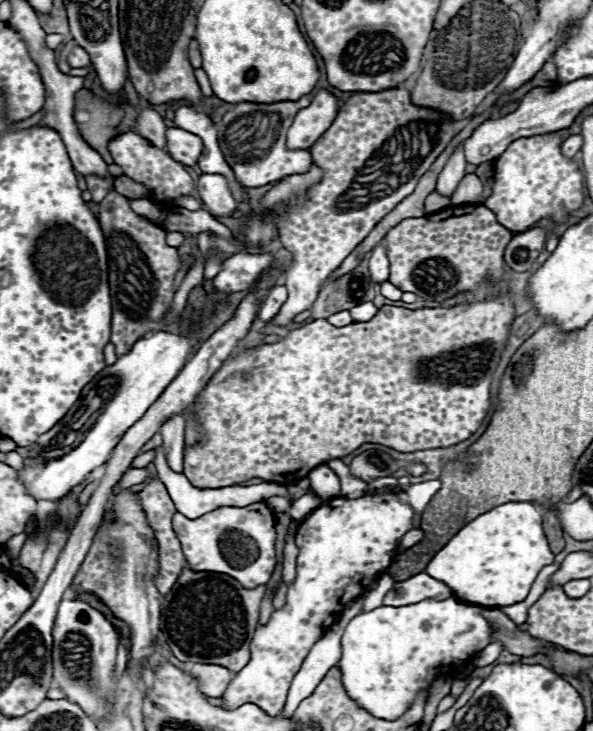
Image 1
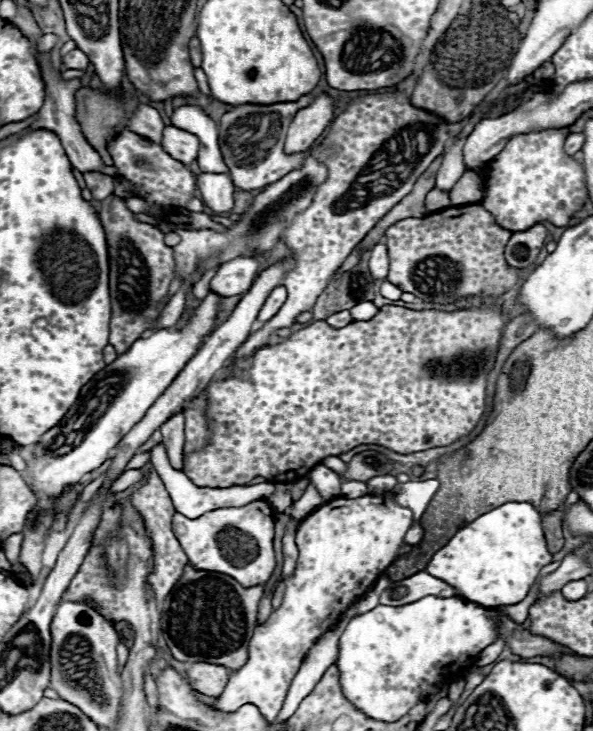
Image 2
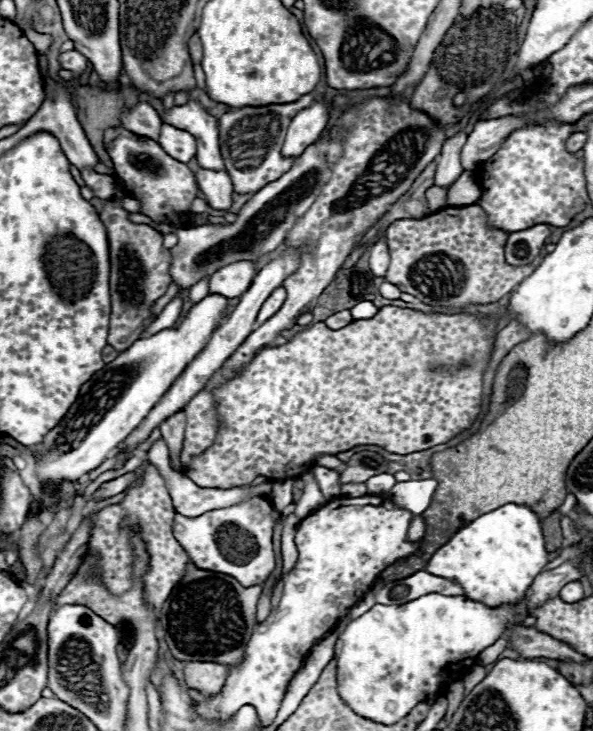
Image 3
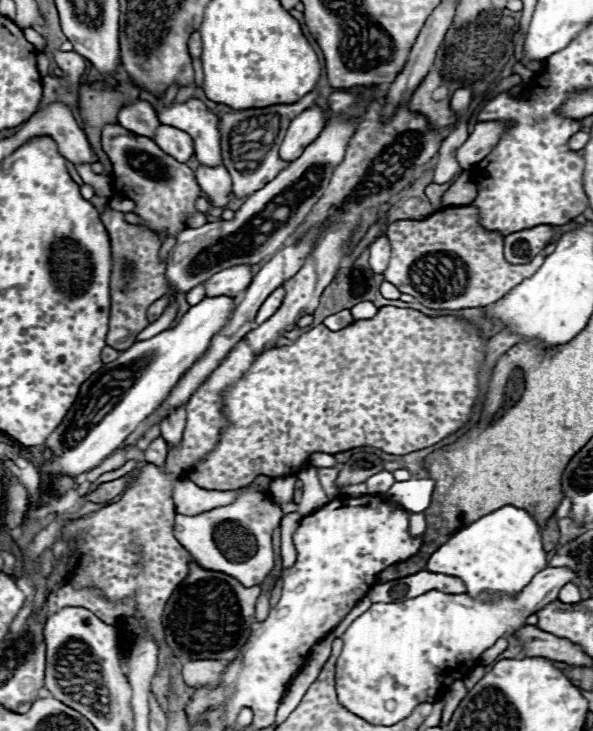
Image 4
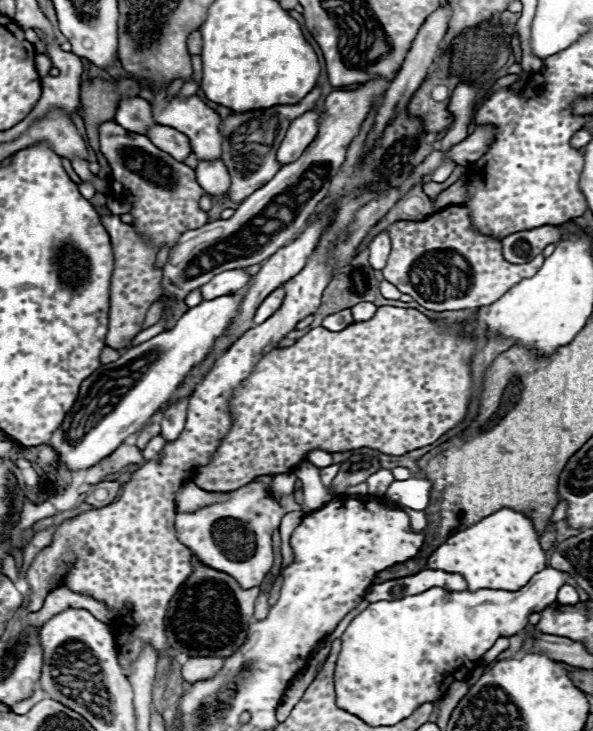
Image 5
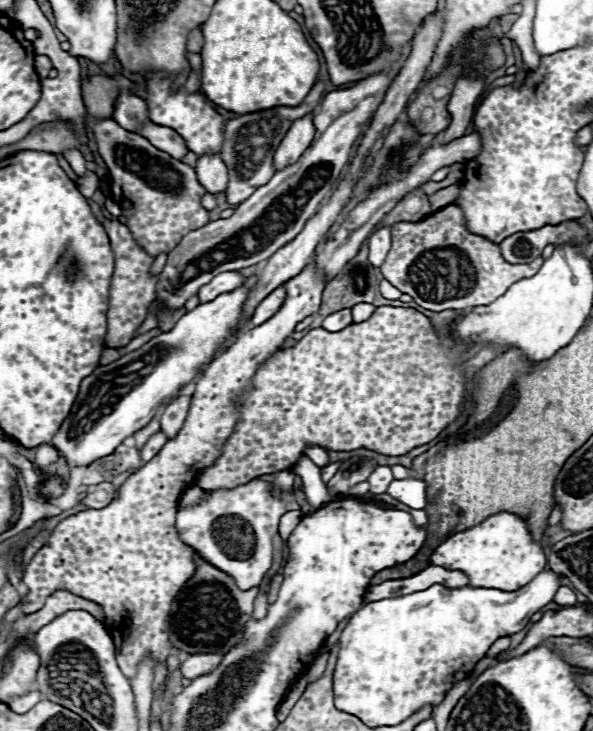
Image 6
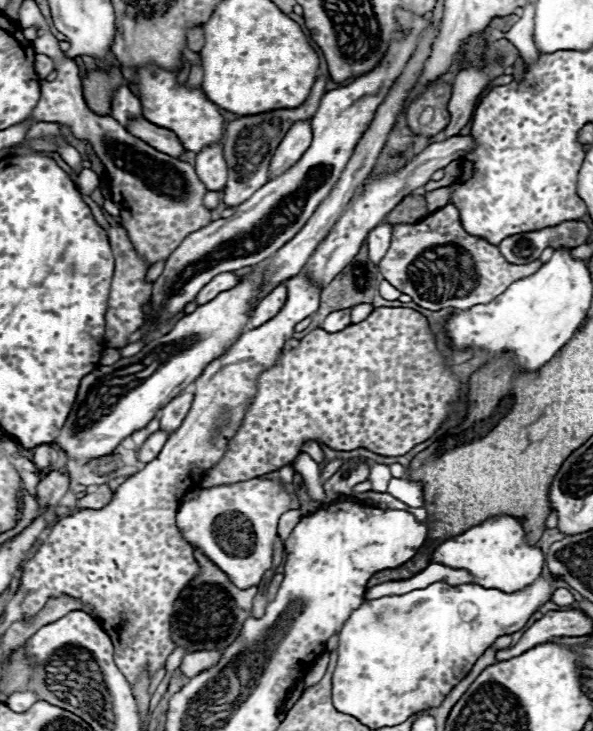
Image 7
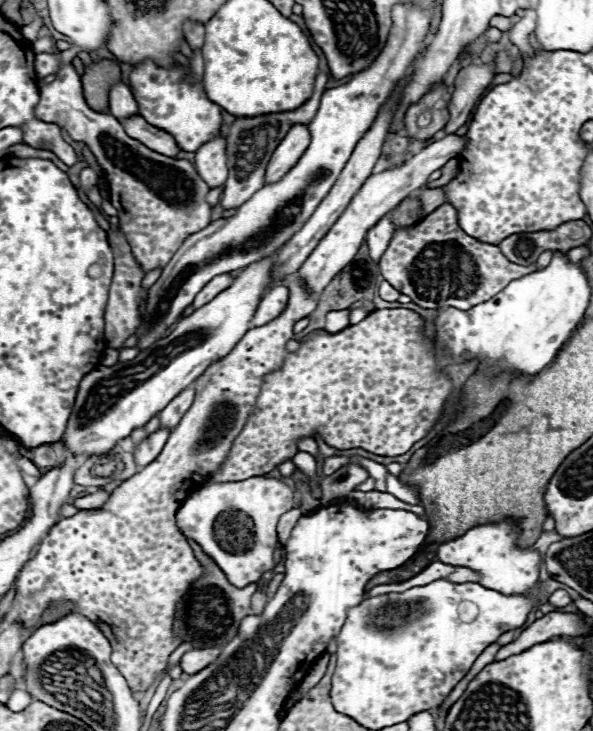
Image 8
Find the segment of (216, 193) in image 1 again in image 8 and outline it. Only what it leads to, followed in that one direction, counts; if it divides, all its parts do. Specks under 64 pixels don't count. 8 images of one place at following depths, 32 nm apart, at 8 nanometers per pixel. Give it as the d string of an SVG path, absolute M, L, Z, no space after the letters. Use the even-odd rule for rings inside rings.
M216 134L196 150L196 170L208 182L210 188L222 186L228 176L226 166L226 138Z

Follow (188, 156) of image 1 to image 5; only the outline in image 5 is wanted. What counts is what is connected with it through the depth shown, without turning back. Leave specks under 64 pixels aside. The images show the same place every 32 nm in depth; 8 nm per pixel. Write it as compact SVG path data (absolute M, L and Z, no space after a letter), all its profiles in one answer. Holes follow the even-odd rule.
M152 126L144 136L148 136L154 146L158 146L160 150L164 150L166 154L170 154L180 162L192 152L188 138L170 126Z

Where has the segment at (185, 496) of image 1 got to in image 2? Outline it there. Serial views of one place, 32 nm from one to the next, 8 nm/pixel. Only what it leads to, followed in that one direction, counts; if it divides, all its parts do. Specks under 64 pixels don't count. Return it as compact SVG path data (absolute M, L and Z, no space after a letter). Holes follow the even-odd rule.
M162 442L156 444L150 450L150 464L156 468L156 472L164 480L164 484L166 484L170 496L172 496L176 512L184 514L186 518L198 518L200 514L206 514L210 510L218 510L218 508L224 508L224 506L244 506L244 504L252 502L252 500L268 498L276 490L274 482L262 482L262 484L254 484L254 486L230 486L230 488L200 488L200 486L192 484L192 480L184 472L178 472L178 470L174 470L170 466L168 454L166 454L166 448L164 448Z

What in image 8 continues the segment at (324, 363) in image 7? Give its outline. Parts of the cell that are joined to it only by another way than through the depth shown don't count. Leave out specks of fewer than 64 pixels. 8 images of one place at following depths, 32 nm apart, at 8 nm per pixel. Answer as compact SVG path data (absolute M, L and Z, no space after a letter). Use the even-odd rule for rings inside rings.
M404 308L374 310L362 322L336 334L316 334L308 338L296 352L286 356L282 370L264 376L254 414L234 440L222 468L204 484L240 482L252 476L264 476L296 454L296 440L302 436L320 436L328 446L340 450L364 448L378 456L400 456L430 432L444 414L444 404L450 396L452 382L436 370L434 342L424 334L422 316Z

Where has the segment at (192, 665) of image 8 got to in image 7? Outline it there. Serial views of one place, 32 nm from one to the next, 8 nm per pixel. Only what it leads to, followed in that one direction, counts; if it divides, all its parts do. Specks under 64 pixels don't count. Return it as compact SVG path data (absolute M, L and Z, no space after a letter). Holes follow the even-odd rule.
M196 650L196 652L188 652L182 658L180 670L184 676L192 678L204 670L208 670L210 666L214 666L220 660L220 650Z

